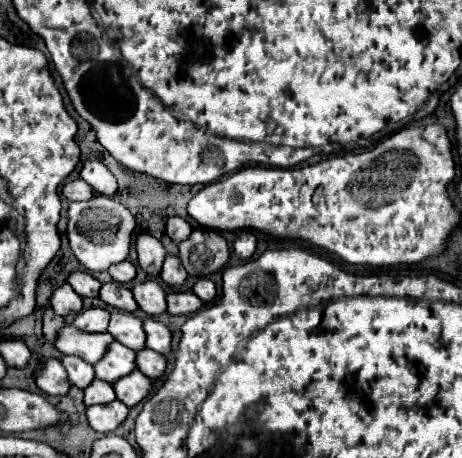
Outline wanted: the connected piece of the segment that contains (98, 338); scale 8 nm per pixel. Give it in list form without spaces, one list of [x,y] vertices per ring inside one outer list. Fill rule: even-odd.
[[[64,326],[56,334],[54,348],[60,354],[74,354],[90,364],[96,364],[96,360],[104,356],[110,342],[112,342],[112,336],[108,336],[108,332],[90,334],[90,332],[80,332],[74,326]]]

